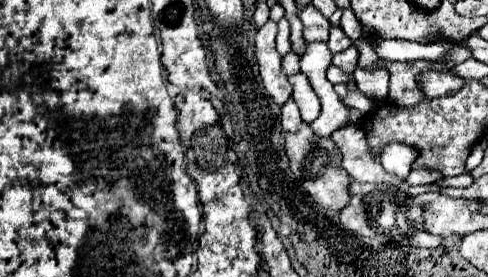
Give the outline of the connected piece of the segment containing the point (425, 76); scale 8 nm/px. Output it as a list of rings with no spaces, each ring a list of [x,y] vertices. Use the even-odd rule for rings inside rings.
[[[425,69],[417,77],[417,85],[427,97],[441,97],[449,95],[461,89],[463,81],[457,75],[451,75],[449,71],[435,71],[435,69]]]

